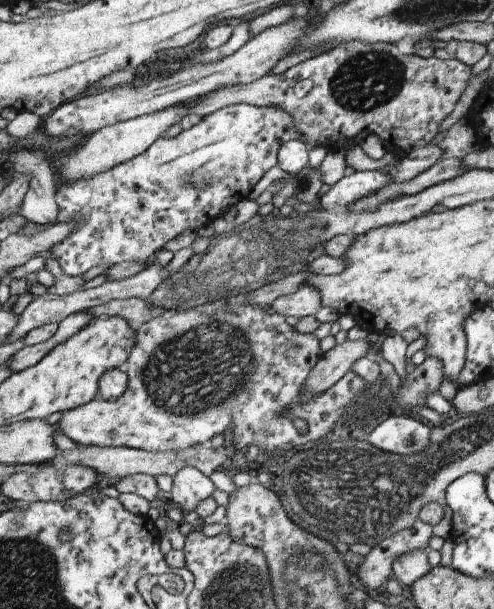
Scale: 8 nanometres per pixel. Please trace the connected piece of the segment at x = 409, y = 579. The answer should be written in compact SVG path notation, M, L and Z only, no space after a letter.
M424 547L400 553L393 560L391 574L394 574L400 583L411 586L421 576L428 574L431 569L428 561L430 550L430 548Z

